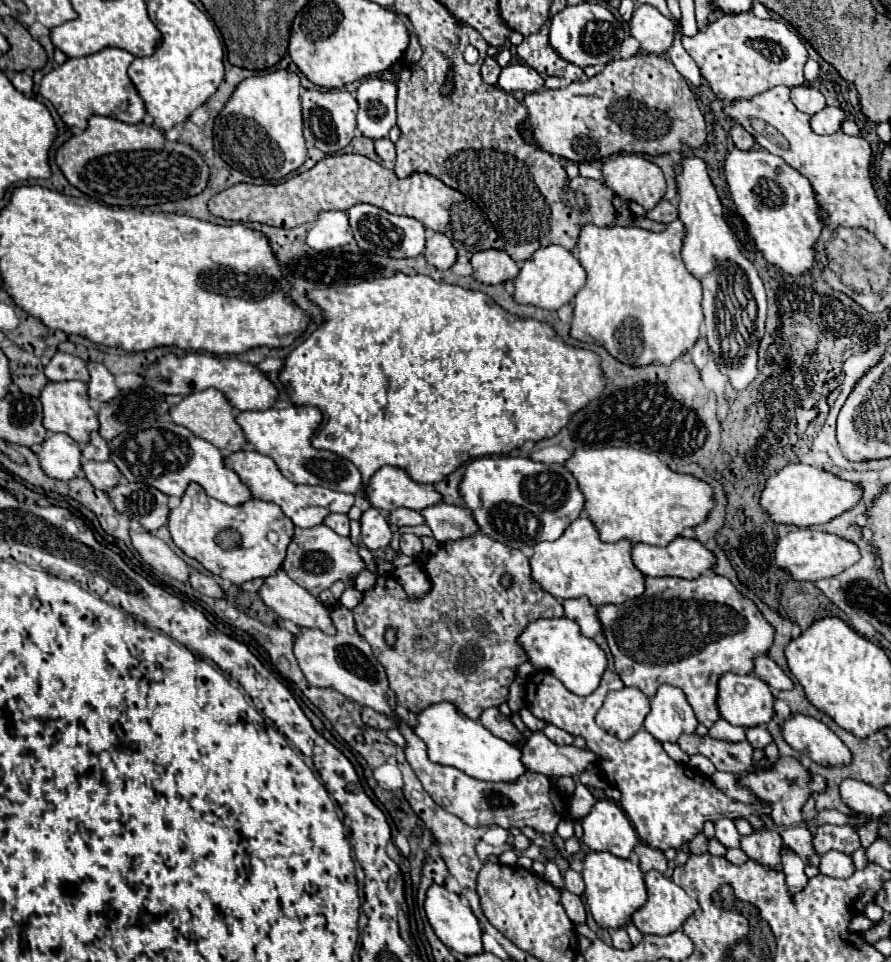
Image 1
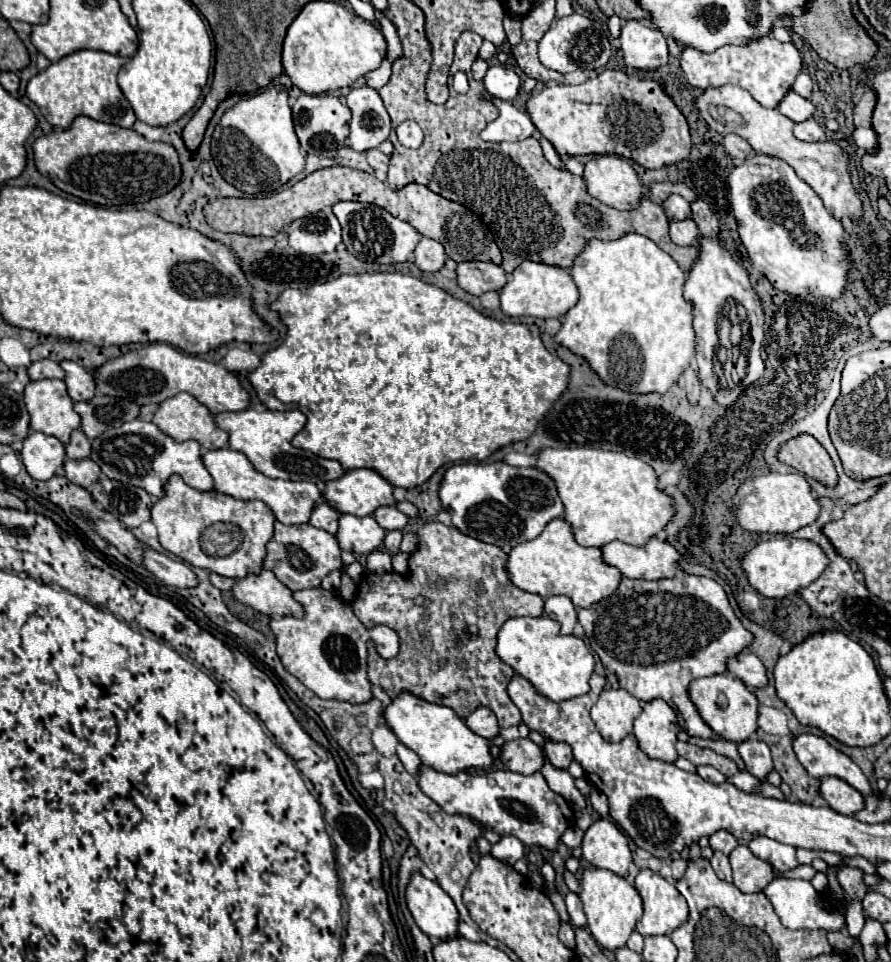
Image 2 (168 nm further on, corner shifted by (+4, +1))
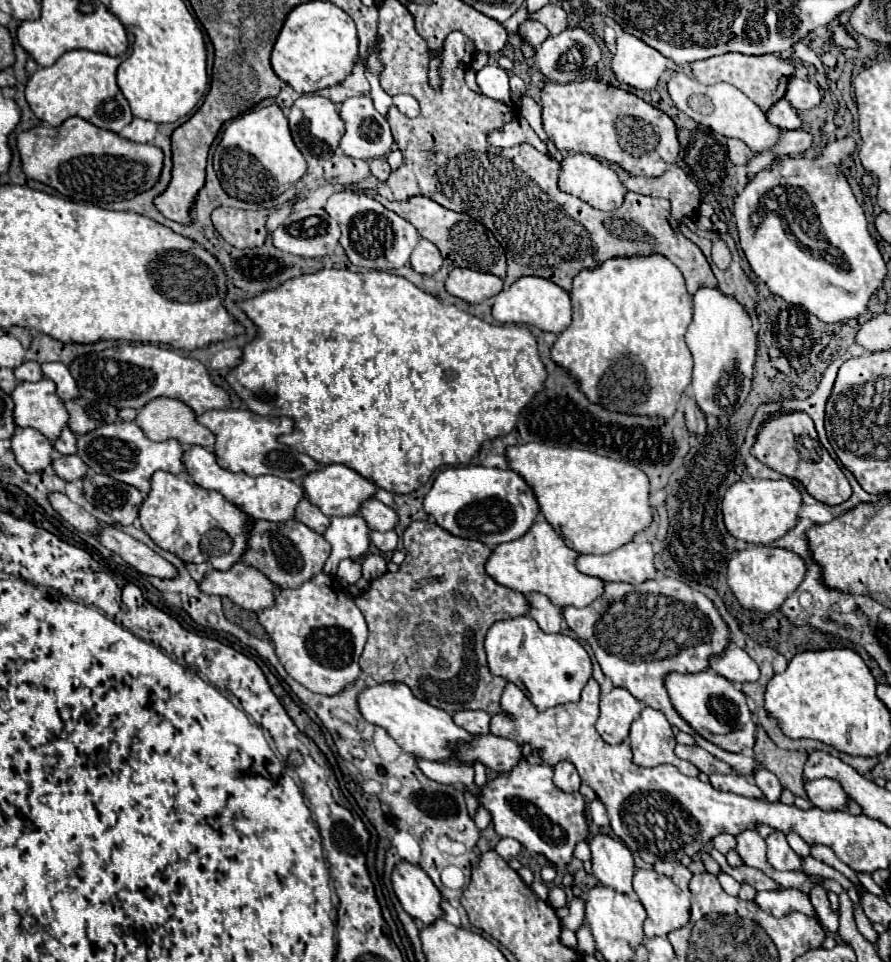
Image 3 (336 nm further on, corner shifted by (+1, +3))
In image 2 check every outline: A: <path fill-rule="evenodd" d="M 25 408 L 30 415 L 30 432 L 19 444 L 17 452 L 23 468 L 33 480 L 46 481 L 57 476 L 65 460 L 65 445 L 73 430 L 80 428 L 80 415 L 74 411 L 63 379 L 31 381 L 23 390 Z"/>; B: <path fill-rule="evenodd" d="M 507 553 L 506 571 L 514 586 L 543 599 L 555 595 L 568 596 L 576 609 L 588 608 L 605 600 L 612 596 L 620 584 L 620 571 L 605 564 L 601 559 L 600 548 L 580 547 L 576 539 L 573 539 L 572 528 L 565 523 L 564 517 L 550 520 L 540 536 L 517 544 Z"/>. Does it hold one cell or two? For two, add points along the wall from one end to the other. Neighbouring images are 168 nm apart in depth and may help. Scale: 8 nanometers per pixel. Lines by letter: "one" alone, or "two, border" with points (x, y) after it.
A: two, border (30, 432), (34, 430), (53, 435), (64, 445)
B: one

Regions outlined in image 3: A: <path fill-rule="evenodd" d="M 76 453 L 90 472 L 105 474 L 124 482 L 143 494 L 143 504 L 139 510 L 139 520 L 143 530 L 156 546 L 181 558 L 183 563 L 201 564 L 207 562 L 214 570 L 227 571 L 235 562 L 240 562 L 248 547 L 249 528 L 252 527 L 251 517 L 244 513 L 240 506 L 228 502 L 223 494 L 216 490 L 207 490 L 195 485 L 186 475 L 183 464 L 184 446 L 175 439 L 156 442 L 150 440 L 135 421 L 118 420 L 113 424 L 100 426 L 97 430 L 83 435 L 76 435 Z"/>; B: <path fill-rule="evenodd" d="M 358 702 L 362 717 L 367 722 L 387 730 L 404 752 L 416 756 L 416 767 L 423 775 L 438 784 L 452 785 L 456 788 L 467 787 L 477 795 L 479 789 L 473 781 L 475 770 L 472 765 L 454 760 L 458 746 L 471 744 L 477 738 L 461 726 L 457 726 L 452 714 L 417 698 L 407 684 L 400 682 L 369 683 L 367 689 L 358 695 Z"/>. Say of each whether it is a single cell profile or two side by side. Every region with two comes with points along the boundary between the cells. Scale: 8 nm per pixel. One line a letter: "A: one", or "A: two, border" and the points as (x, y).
A: two, border (185, 475), (164, 470), (156, 471), (150, 478), (150, 490), (145, 496)
B: two, border (416, 759), (422, 757), (431, 761), (453, 760)

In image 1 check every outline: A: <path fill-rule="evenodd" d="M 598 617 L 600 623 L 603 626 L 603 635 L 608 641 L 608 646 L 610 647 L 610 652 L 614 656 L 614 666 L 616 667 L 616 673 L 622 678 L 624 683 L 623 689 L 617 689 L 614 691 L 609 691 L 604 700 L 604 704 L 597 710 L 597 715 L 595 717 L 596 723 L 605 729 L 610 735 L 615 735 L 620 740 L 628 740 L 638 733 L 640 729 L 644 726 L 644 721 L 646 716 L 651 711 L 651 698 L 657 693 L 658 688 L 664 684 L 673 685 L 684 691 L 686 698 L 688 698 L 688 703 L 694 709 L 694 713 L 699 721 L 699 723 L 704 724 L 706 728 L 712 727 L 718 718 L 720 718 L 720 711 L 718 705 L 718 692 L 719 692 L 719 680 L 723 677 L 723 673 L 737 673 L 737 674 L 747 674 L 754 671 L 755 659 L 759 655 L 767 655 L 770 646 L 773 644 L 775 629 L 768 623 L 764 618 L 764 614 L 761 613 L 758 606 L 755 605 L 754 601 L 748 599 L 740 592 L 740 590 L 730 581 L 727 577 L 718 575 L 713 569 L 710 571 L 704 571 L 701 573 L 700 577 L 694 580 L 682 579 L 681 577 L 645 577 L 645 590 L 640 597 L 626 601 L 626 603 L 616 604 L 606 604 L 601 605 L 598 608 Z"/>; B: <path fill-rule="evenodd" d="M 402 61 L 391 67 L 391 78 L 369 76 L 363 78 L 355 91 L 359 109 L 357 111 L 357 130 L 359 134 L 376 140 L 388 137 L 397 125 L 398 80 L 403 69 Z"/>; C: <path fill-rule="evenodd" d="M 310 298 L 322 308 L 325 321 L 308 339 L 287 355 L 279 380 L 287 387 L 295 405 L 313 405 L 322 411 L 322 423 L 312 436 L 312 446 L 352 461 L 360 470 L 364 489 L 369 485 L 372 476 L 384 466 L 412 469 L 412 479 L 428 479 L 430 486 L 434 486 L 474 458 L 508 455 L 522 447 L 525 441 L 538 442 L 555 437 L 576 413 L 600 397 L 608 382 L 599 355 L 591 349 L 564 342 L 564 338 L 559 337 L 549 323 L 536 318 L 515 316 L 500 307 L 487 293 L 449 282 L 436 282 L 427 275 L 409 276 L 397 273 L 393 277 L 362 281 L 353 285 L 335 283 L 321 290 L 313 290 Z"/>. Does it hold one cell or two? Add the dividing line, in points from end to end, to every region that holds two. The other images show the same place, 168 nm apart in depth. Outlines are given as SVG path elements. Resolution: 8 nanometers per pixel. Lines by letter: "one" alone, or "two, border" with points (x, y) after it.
A: two, border (625, 686), (639, 688), (650, 698)
B: one
C: one

